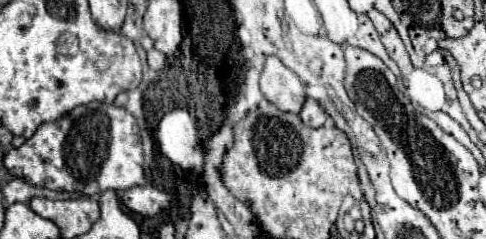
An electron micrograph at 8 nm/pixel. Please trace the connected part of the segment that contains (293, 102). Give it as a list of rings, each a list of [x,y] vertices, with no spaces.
[[[269,56],[261,74],[261,92],[283,112],[297,114],[305,102],[305,88],[299,76],[277,56]]]

